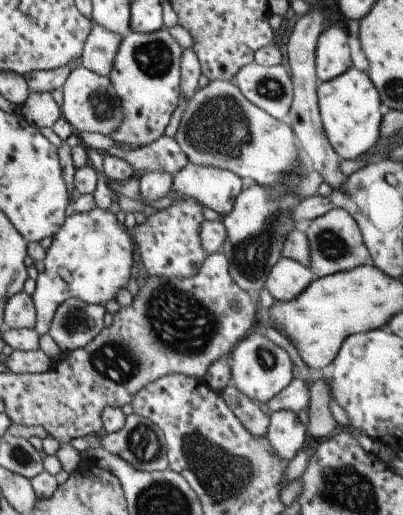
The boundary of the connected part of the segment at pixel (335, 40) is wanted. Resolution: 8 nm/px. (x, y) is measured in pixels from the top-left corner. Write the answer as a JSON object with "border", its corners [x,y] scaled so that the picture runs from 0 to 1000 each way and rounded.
{"border":[[[814,54],[797,66],[784,99],[784,136],[797,159],[819,159],[876,130],[866,66],[846,54]]]}

